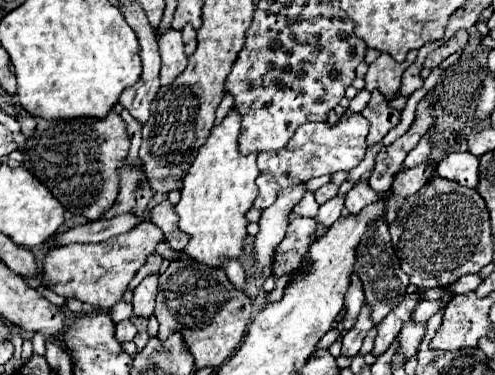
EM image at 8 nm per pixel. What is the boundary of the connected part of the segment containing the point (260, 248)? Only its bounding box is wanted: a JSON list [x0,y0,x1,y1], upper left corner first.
[252,182,306,280]

